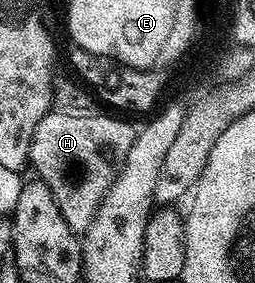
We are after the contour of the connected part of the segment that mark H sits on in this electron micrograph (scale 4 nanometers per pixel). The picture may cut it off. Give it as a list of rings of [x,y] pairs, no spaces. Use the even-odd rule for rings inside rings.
[[[52,111],[45,114],[41,123],[37,123],[37,131],[33,131],[30,168],[35,168],[34,176],[53,191],[53,199],[57,199],[57,207],[61,207],[65,223],[80,235],[87,232],[108,191],[118,179],[137,132],[136,126],[119,118],[122,116],[111,116],[115,117],[100,115],[81,119]]]

